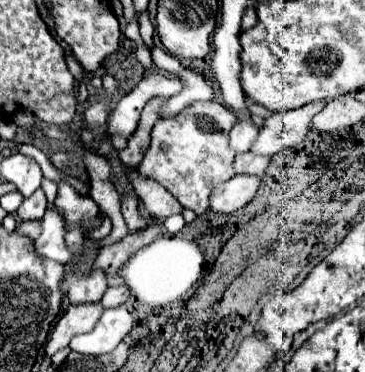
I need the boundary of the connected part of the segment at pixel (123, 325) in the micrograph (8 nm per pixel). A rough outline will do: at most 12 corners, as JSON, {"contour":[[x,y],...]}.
{"contour":[[127,307],[105,309],[95,329],[73,337],[81,355],[111,353],[133,327]]}

